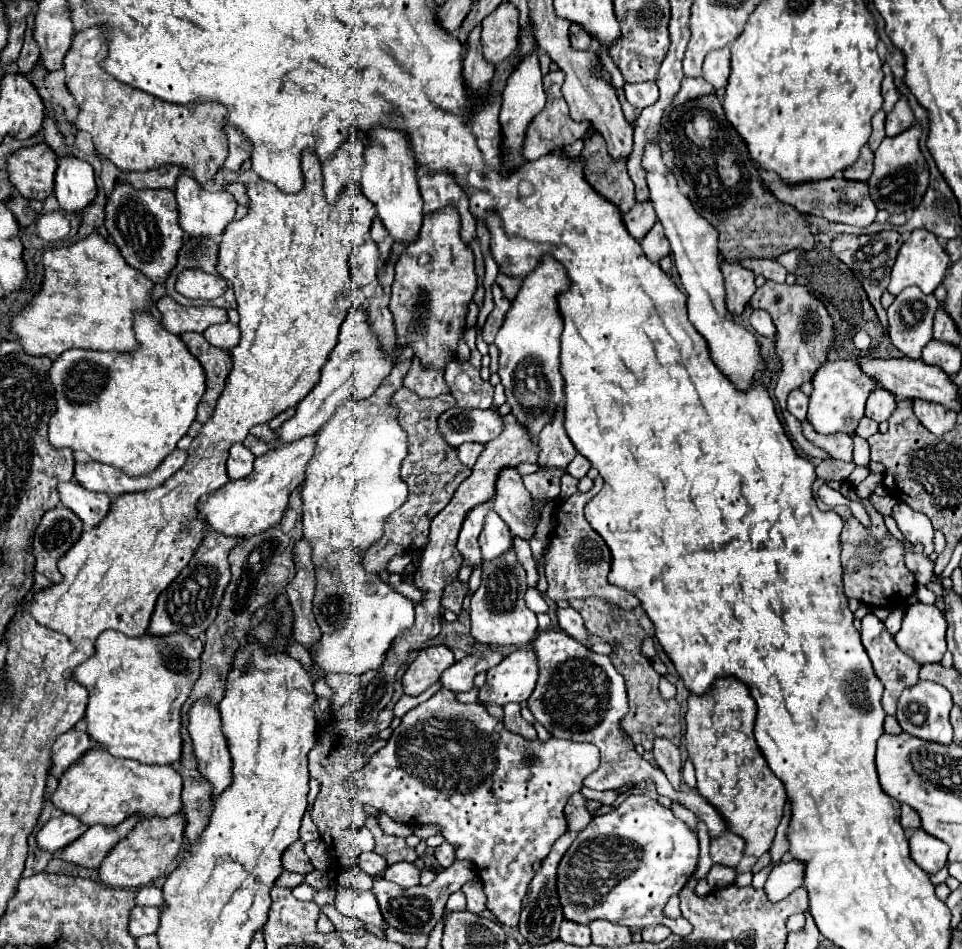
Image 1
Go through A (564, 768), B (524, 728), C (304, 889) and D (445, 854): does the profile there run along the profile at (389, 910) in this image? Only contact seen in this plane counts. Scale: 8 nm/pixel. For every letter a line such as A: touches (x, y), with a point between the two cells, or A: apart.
A: touches (470, 862)
B: apart
C: apart
D: touches (449, 865)

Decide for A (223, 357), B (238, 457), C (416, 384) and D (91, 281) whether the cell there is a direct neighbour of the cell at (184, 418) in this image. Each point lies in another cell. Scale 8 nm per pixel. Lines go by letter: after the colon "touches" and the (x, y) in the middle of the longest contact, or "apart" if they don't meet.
A: touches (202, 370)
B: apart
C: apart
D: touches (113, 350)

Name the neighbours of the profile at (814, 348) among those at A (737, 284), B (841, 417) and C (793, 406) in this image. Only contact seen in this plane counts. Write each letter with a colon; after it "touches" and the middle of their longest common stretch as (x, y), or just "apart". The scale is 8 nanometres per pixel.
A: touches (751, 296)
B: touches (818, 369)
C: touches (787, 407)

